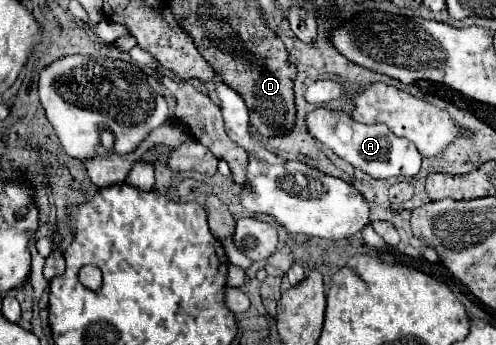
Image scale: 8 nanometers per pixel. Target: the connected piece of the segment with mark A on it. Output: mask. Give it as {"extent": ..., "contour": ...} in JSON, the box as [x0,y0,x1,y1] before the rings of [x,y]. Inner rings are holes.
{"extent":[308,106,420,178],"contour":[[[320,106],[308,114],[308,128],[314,138],[328,146],[336,156],[352,164],[354,168],[370,174],[372,178],[392,178],[406,176],[412,178],[420,170],[420,152],[410,140],[396,138],[386,124],[360,124],[352,120],[348,112],[336,112]]]}

